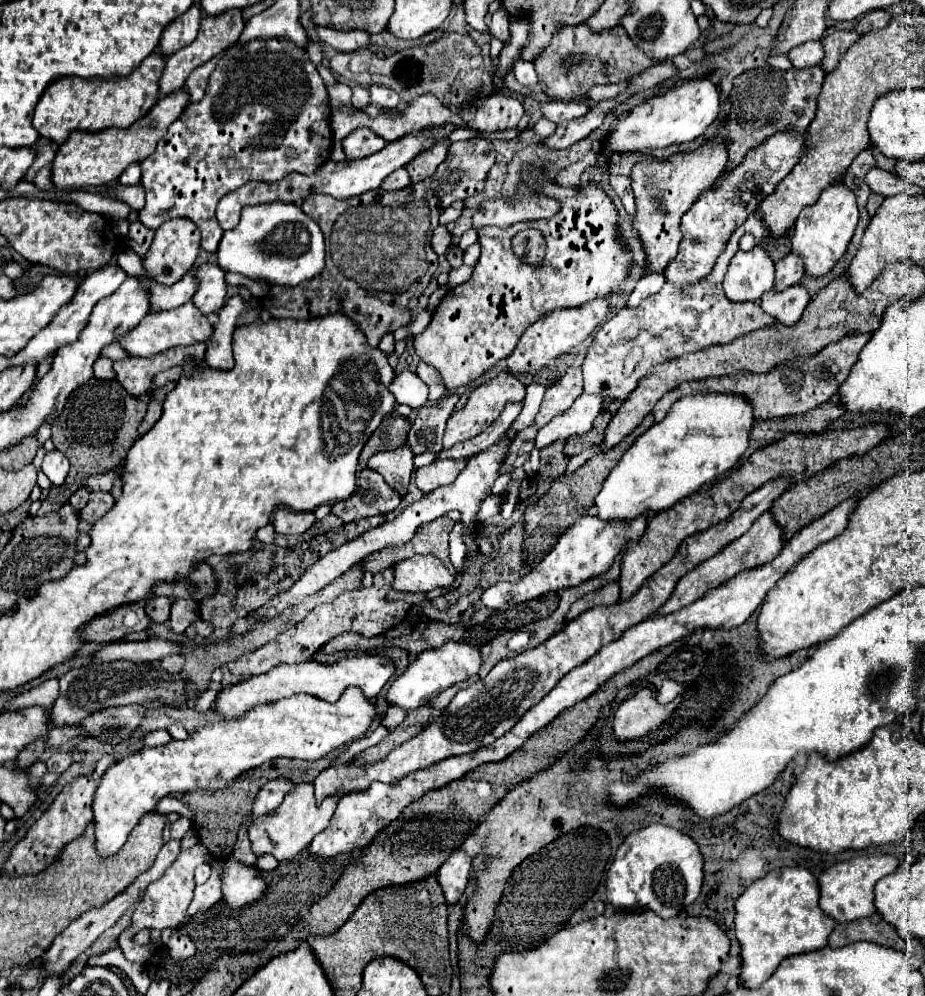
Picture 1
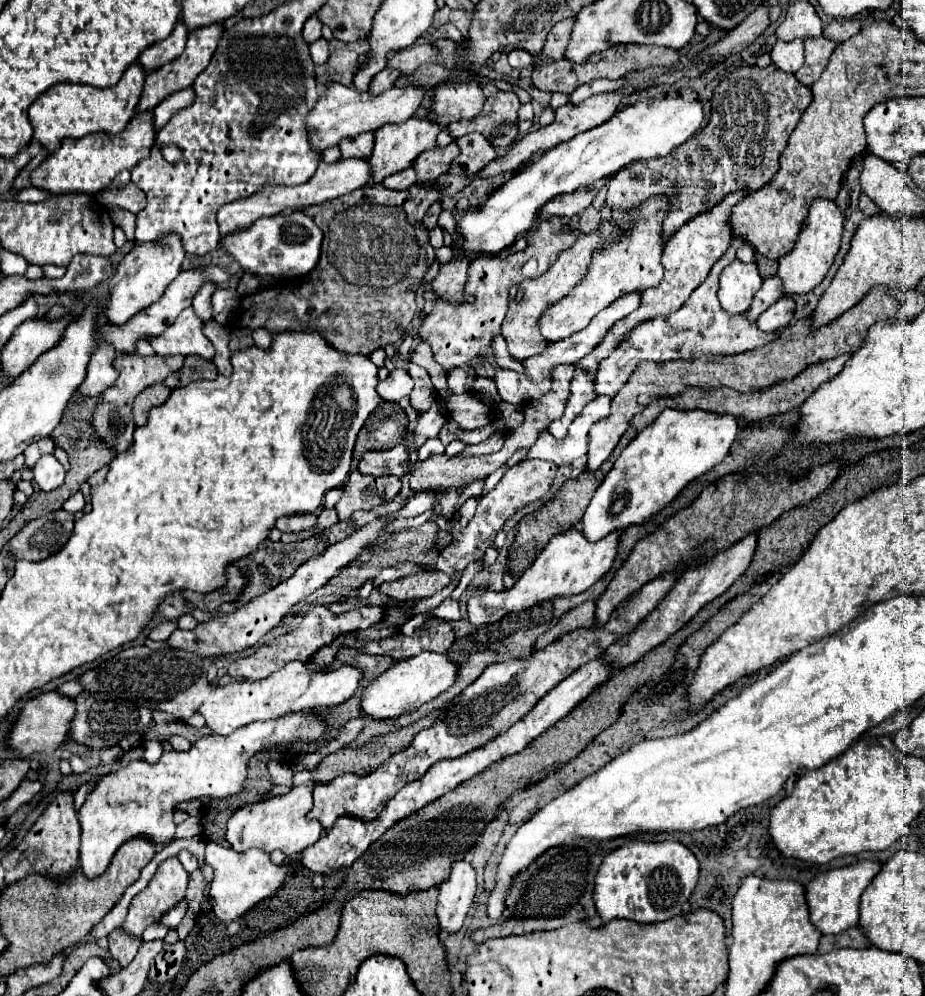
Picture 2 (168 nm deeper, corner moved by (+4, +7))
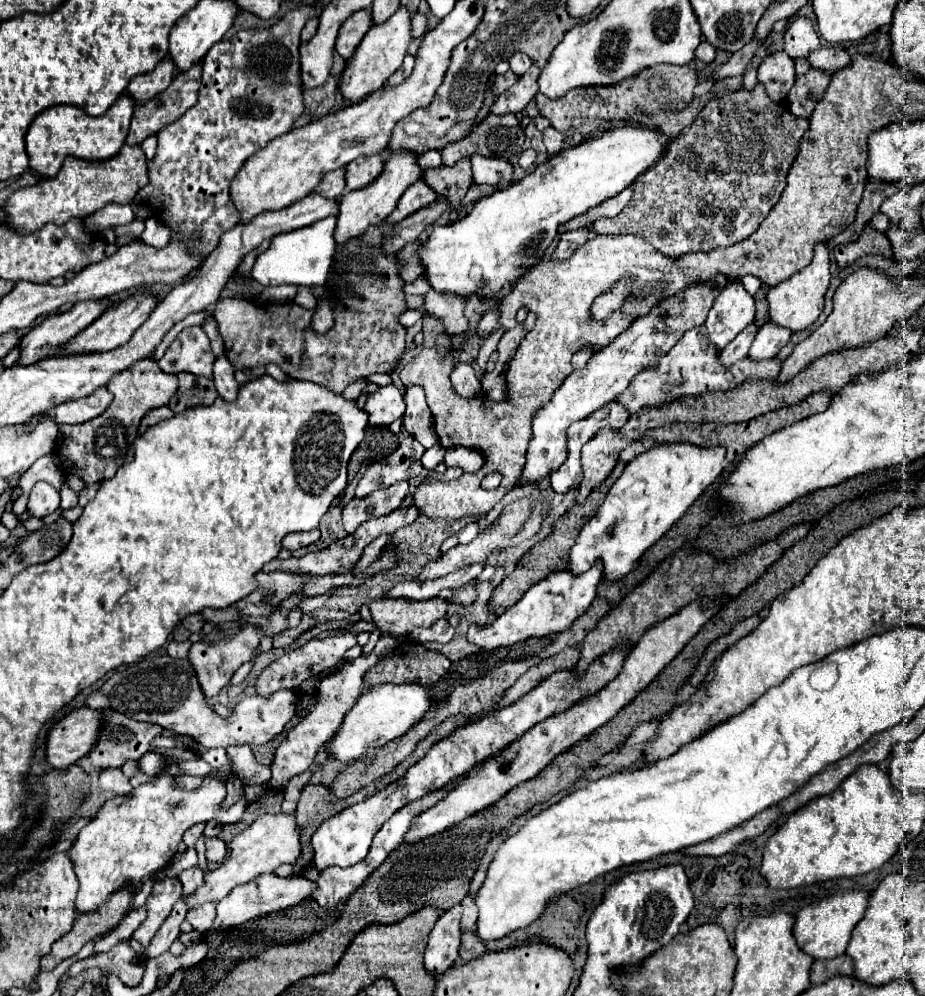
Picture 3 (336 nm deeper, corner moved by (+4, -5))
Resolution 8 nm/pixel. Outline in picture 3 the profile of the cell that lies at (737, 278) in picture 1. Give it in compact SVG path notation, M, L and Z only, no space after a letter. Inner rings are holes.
M728 282L726 288L716 296L714 306L706 316L706 328L712 344L722 350L730 344L750 322L754 320L754 298L744 292L744 286Z

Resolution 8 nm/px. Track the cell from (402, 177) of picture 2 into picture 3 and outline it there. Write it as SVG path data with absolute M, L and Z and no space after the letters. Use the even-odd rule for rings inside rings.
M420 178L416 184L412 184L412 188L408 188L404 192L404 196L400 198L400 204L396 206L396 212L392 212L392 216L388 216L388 224L396 224L400 220L404 220L406 216L414 214L420 208L430 206L434 200L438 198L438 194Z

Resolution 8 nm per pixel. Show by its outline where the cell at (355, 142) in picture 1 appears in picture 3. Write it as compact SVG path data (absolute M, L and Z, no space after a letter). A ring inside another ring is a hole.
M384 152L382 156L360 156L360 160L354 160L352 164L346 166L346 184L348 190L360 190L366 188L368 184L372 184L384 170L384 162L388 158L388 152Z

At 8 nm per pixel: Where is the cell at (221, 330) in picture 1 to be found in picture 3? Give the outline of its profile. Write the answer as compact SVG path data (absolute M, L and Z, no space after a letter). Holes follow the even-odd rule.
M220 356L214 362L214 384L216 384L216 390L222 400L226 400L226 402L236 400L240 386L234 380L234 368L226 356Z

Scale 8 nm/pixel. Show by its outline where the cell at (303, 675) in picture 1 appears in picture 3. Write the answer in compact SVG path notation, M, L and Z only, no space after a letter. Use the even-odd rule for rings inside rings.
M170 656L146 658L130 664L124 672L114 672L100 688L110 696L112 710L132 716L142 722L158 724L174 734L192 736L204 748L228 748L232 744L260 746L282 732L286 722L296 712L296 694L292 690L280 690L270 696L250 696L238 702L230 718L220 718L206 704L206 698L198 686L196 672L188 660L176 660Z

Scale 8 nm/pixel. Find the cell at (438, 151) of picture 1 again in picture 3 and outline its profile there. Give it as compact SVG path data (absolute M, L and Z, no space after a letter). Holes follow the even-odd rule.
M470 158L460 160L456 166L440 166L436 170L426 170L424 182L438 196L446 196L450 198L450 202L460 202L468 188L474 184Z

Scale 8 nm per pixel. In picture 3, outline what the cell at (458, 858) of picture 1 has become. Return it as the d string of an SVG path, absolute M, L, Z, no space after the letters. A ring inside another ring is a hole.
M456 904L442 912L434 930L430 932L430 942L424 954L424 968L432 976L442 976L458 958L460 948L460 914L462 906Z

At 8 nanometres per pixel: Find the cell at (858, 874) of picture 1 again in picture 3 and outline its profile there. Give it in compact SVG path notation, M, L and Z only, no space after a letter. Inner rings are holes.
M848 890L838 896L830 896L826 900L820 900L816 904L810 904L802 908L796 914L794 922L794 938L802 952L812 956L814 960L832 960L836 956L842 956L846 952L846 946L850 942L850 934L854 926L864 916L864 910L868 906L868 894L862 890Z

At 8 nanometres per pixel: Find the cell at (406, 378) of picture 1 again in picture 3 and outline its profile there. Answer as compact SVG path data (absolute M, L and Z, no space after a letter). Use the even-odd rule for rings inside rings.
M380 386L376 392L368 394L364 412L368 414L368 426L380 428L390 426L404 414L404 398L396 386Z

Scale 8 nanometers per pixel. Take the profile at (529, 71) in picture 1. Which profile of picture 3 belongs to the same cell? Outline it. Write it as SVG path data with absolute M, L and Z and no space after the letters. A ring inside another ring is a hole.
M516 52L516 54L508 60L508 64L510 64L510 70L512 70L516 76L522 76L522 74L532 66L532 60L530 60L528 54L524 54L524 52Z

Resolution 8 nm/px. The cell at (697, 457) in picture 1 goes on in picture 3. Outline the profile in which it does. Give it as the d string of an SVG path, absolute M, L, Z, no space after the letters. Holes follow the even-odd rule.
M660 444L636 456L612 484L596 516L584 524L570 550L568 570L578 576L600 560L604 564L604 580L622 580L640 564L644 552L684 516L698 496L708 490L722 474L724 464L724 448L702 450L692 448L690 444Z

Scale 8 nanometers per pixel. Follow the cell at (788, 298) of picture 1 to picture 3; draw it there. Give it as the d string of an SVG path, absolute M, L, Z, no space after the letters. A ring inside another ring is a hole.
M764 324L752 346L750 346L750 352L748 352L748 358L752 360L766 360L766 358L774 358L778 354L778 350L782 346L788 344L792 332L784 332L784 328L776 328L776 324Z

